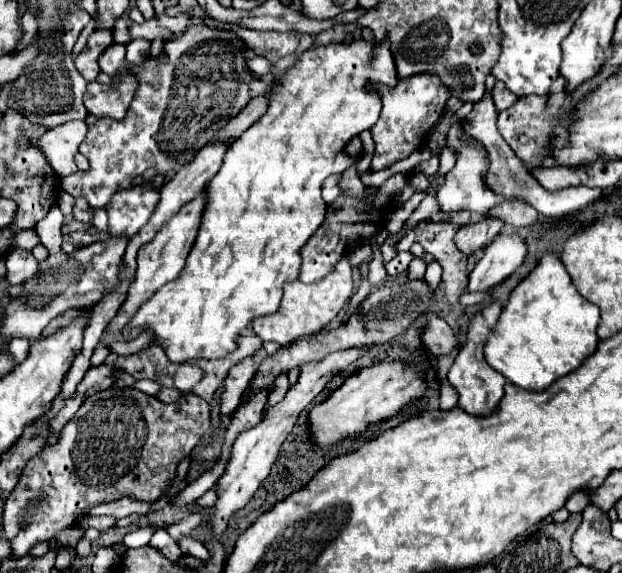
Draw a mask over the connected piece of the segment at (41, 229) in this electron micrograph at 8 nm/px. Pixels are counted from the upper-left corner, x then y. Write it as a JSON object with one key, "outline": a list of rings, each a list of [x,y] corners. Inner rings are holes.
{"outline":[[[55,204],[48,212],[48,214],[40,220],[36,226],[35,230],[40,239],[46,239],[44,242],[47,242],[47,239],[59,240],[59,256],[67,256],[61,250],[62,240],[62,230],[64,223],[64,215],[61,212],[58,204]],[[53,210],[57,210],[57,212],[53,212]],[[53,236],[53,238],[51,238]]]}

